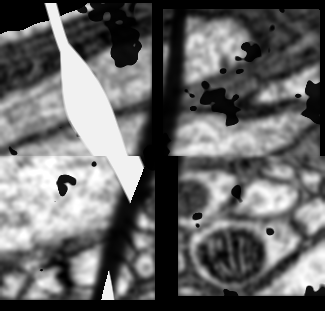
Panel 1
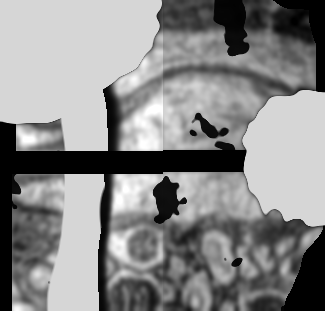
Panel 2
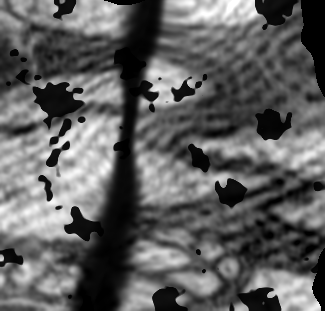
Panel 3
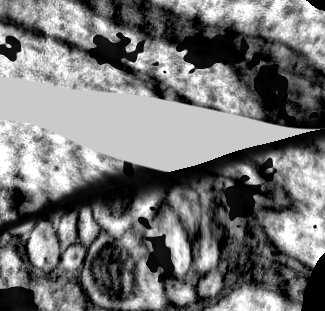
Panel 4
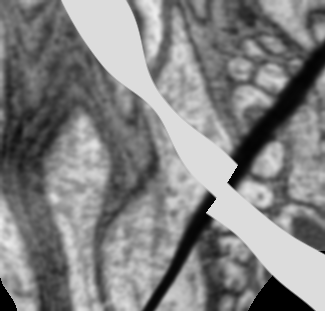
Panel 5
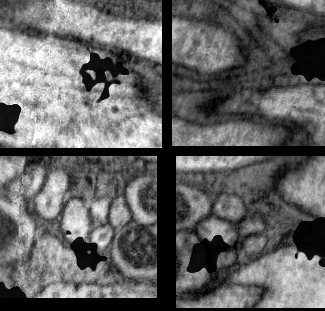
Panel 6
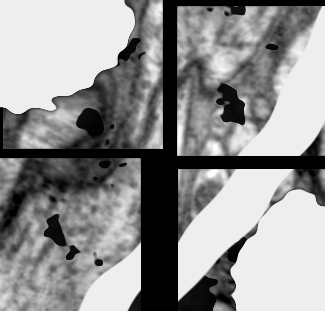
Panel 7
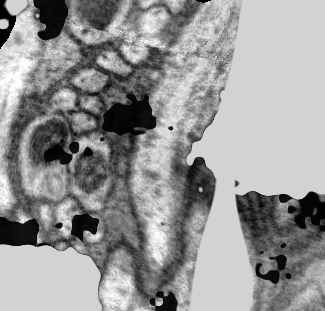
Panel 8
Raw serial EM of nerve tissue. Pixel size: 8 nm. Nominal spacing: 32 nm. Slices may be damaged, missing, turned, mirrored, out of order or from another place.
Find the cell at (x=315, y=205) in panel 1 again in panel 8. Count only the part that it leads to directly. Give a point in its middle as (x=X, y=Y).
(x=45, y=217)

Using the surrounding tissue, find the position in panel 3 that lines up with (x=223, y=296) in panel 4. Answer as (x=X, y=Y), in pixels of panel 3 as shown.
(x=243, y=274)

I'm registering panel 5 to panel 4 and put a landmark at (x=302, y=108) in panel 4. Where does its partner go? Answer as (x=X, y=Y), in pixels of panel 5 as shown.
(x=42, y=52)

